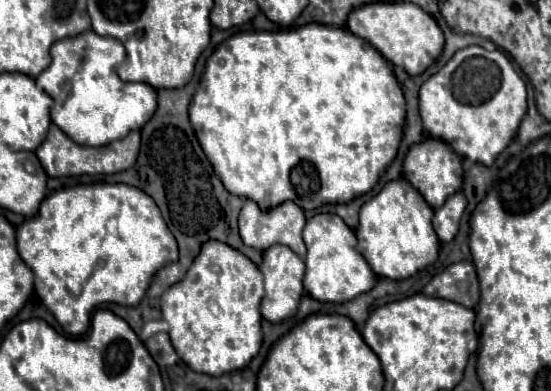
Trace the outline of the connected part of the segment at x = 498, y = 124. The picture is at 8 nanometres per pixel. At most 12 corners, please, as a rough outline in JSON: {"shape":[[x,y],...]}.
{"shape":[[464,47],[420,87],[430,137],[490,167],[526,85],[500,51]]}

